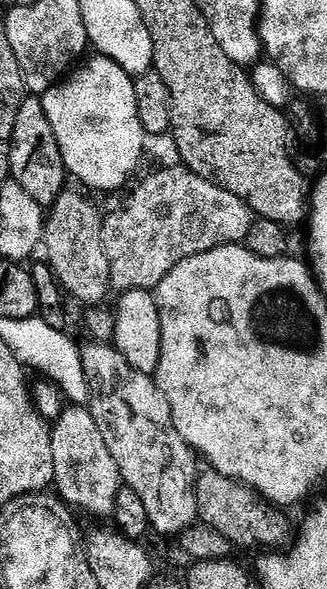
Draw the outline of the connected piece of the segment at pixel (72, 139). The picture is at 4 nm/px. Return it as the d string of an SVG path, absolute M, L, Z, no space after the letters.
M97 53L93 57L94 59L87 60L82 67L74 66L64 78L41 95L40 100L47 113L47 121L51 121L55 141L59 141L59 153L65 162L66 172L72 178L74 175L82 183L82 188L117 191L136 173L137 166L141 163L141 154L145 151L147 136L140 124L135 79L106 56Z

